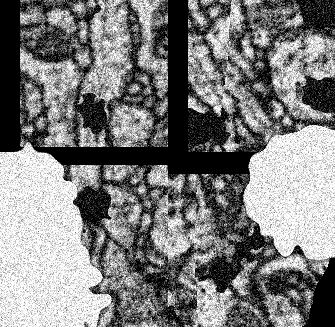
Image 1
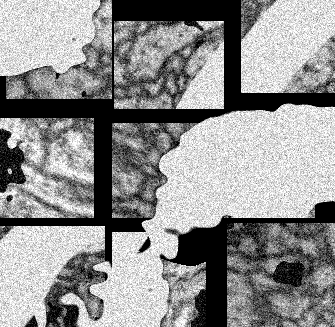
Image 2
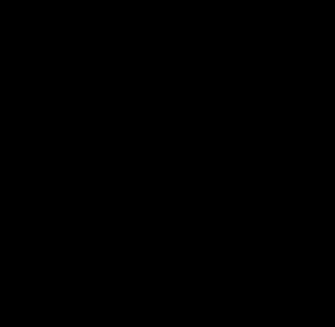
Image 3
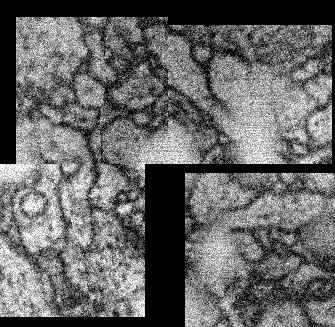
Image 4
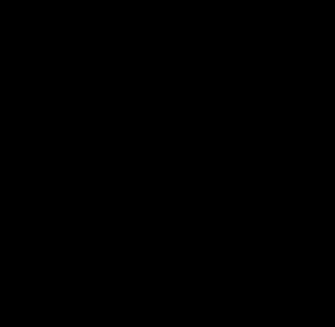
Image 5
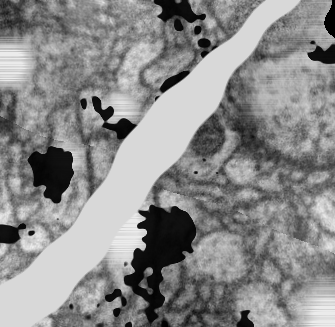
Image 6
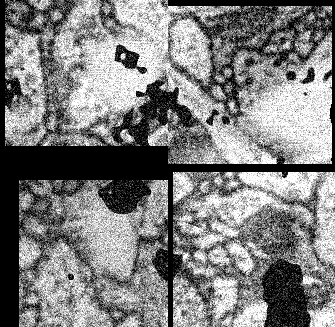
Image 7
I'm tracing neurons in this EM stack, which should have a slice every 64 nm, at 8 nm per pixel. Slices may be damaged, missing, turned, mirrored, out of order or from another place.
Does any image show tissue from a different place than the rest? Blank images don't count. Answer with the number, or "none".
none

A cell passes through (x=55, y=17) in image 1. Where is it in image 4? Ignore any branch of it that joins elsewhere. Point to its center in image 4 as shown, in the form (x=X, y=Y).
(x=90, y=92)

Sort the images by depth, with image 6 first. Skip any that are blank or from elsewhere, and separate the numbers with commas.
6, 1, 2, 7, 4

